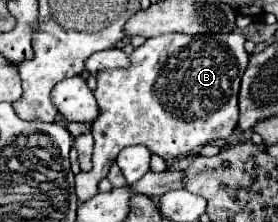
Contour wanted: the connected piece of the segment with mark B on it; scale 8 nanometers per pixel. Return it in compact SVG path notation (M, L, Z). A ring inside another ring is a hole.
M239 32L197 36L163 34L147 38L145 44L135 48L129 56L131 66L127 70L99 70L97 88L93 90L99 104L99 116L91 128L95 138L93 170L75 176L79 202L91 200L99 192L99 180L107 176L107 168L125 146L143 144L153 154L175 160L197 152L217 138L231 136L239 118L239 82L249 62L243 44L245 36ZM167 82L173 82L173 88L167 96L161 96L161 86Z

